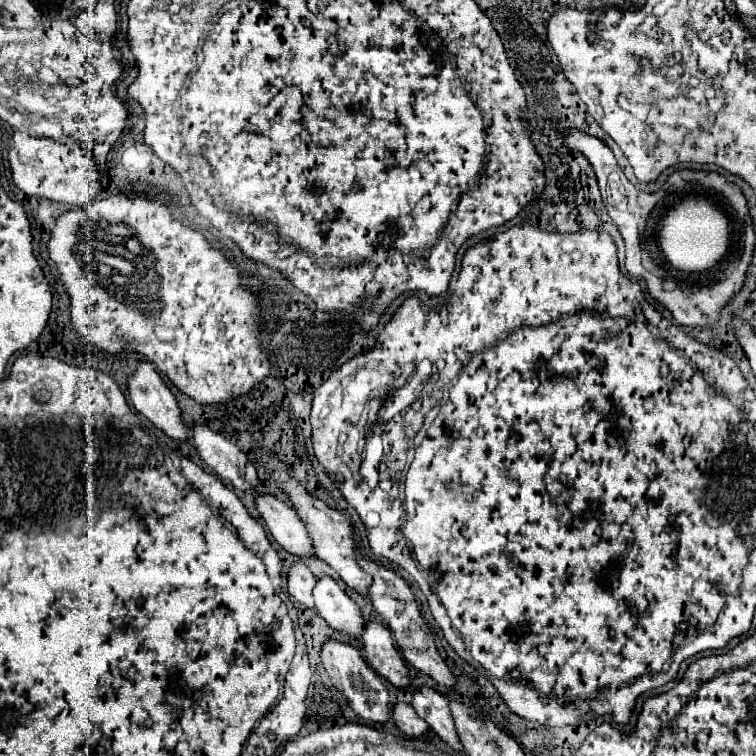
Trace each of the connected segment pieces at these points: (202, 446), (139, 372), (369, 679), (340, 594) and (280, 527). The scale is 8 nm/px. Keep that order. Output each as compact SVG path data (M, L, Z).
M194 422L190 434L200 460L222 480L230 482L238 490L252 490L258 484L256 468L236 444L202 422Z
M144 360L136 362L136 370L128 376L128 394L132 406L156 428L180 442L188 438L188 426L180 418L176 398L152 364Z
M328 638L322 644L320 658L322 658L322 666L328 672L332 684L348 698L352 710L362 720L366 720L366 722L386 722L388 720L388 714L390 714L390 696L388 696L388 690L382 684L380 676L364 662L364 658L360 656L358 648L354 648L352 644Z
M318 576L314 584L314 602L318 608L318 614L336 630L340 630L346 636L360 638L364 618L360 614L360 608L344 594L344 590L336 584L330 576Z
M254 492L254 504L264 518L270 534L284 550L296 556L314 556L314 548L306 534L306 528L288 504L268 492Z

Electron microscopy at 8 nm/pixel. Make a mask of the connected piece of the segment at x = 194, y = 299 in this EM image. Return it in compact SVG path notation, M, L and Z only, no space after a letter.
M118 194L118 196L106 198L106 200L96 200L90 206L84 206L84 208L68 210L62 216L58 216L58 222L56 222L56 226L50 234L48 252L50 252L50 258L56 262L56 266L60 270L60 278L66 286L66 292L70 294L70 302L72 302L70 316L72 316L76 332L80 334L80 338L84 342L90 340L94 346L98 346L98 348L102 348L110 354L122 354L124 350L126 352L138 352L146 360L154 362L158 366L158 370L164 372L180 392L184 392L186 396L194 398L200 404L228 402L228 400L232 400L240 394L250 392L256 384L260 384L268 376L270 362L262 356L260 344L258 344L258 338L256 338L256 334L258 334L256 318L260 314L260 310L256 308L258 300L240 286L238 270L234 266L230 266L230 262L222 256L220 250L214 250L204 240L204 236L200 232L194 232L188 226L184 226L182 222L174 220L170 210L160 206L158 202L152 202L152 200L146 200L146 198L130 200L122 194Z

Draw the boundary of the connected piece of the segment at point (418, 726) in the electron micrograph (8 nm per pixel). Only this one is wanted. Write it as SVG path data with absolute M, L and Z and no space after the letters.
M404 702L392 706L392 720L396 728L406 736L422 736L428 730L426 722L416 714L416 710Z

